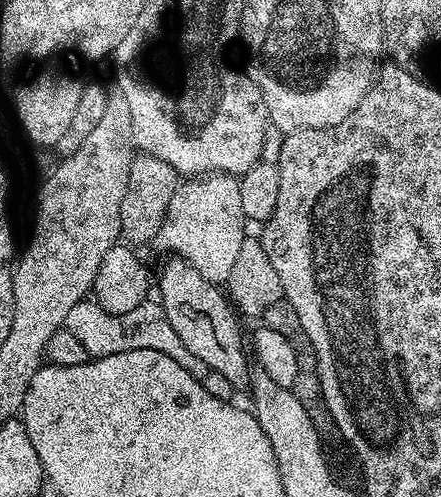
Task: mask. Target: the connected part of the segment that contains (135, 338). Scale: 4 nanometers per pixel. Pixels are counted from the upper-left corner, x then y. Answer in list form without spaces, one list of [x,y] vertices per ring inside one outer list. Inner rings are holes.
[[[86,299],[71,307],[63,327],[68,333],[75,335],[75,339],[79,339],[79,343],[93,359],[123,351],[163,351],[163,355],[171,355],[171,359],[175,359],[175,363],[179,363],[179,367],[183,367],[192,377],[200,378],[206,372],[204,363],[195,359],[195,355],[191,355],[187,347],[183,347],[179,335],[175,335],[171,323],[167,323],[163,307],[153,299],[146,299],[131,311],[123,311],[123,315],[111,315],[100,309],[96,301]]]

